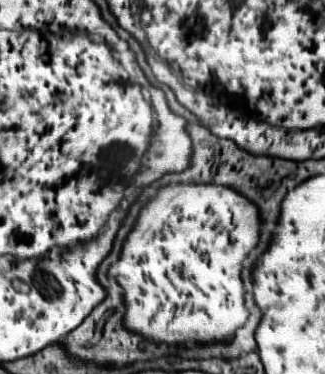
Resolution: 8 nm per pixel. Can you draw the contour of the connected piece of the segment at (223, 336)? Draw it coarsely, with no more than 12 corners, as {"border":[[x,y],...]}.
{"border":[[161,187],[119,261],[125,329],[227,343],[259,207]]}

